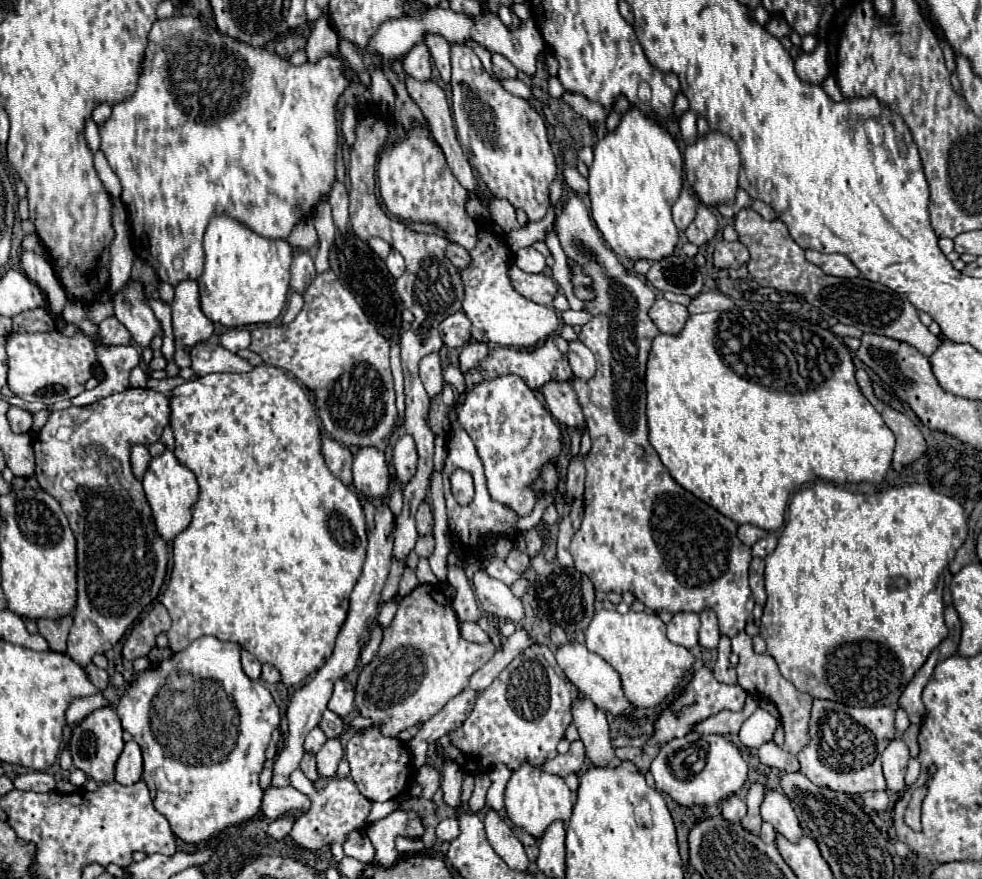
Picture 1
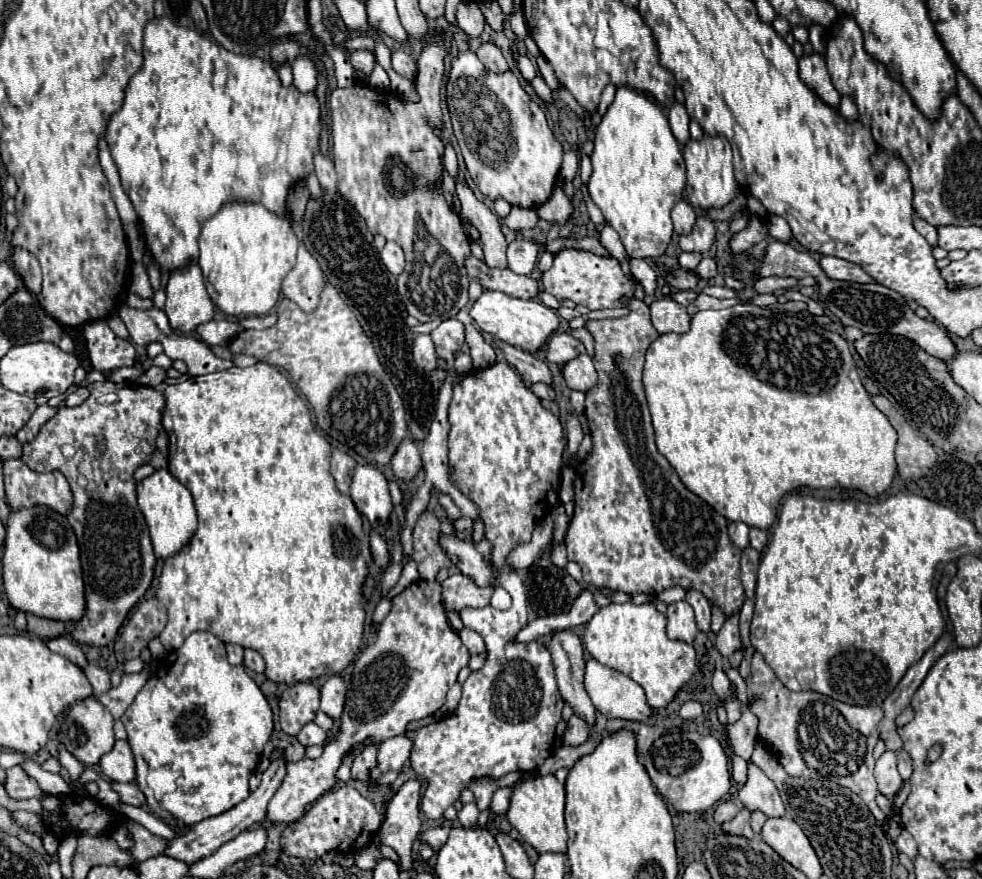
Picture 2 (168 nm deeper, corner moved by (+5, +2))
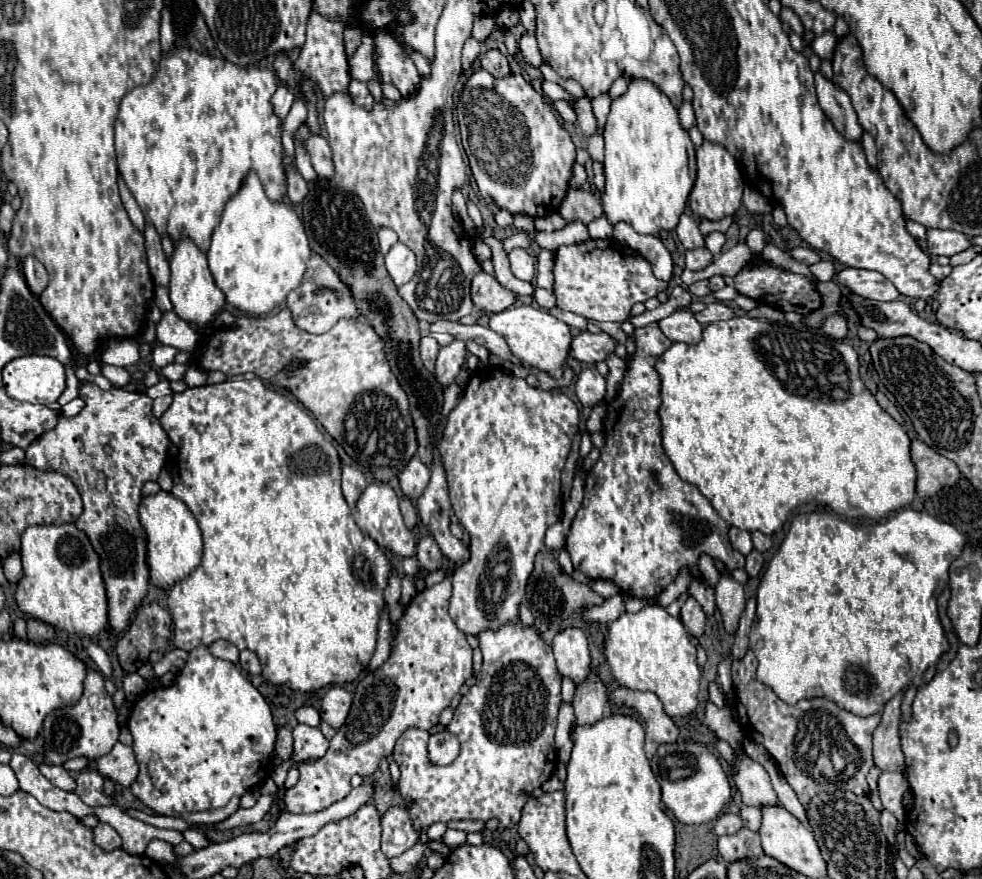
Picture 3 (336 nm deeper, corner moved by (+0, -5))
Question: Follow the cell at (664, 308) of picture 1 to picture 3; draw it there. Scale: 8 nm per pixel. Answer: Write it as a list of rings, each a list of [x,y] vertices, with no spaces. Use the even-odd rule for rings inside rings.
[[[680,308],[674,314],[662,318],[658,326],[664,332],[664,336],[672,342],[696,344],[702,338],[702,326],[688,308]]]

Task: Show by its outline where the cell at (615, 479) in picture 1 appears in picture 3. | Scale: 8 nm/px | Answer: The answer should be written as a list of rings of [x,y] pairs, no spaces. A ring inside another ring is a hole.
[[[648,324],[644,328],[634,330],[634,354],[626,354],[626,374],[620,382],[618,396],[608,404],[602,434],[606,438],[604,448],[600,450],[600,458],[594,468],[586,474],[584,480],[584,500],[580,510],[572,520],[572,528],[566,536],[566,550],[572,558],[574,570],[586,574],[592,580],[610,580],[622,592],[636,598],[652,600],[668,584],[680,574],[680,570],[690,568],[694,578],[700,576],[698,558],[708,554],[712,560],[720,560],[724,564],[722,574],[732,574],[736,568],[744,568],[746,558],[730,546],[728,540],[728,524],[718,516],[712,504],[698,492],[696,486],[684,482],[670,458],[662,450],[662,436],[660,436],[660,380],[654,370],[654,364],[664,350],[672,346],[672,342],[662,334],[658,324]]]

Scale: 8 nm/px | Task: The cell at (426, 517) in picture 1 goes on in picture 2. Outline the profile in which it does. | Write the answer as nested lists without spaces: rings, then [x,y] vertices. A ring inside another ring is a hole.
[[[423,513],[413,529],[413,559],[425,581],[435,581],[441,567],[449,567],[449,559],[439,547],[441,523],[433,513]]]

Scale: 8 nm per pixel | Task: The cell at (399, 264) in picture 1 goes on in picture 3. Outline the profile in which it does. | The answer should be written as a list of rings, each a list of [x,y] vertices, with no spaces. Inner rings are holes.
[[[396,244],[390,248],[390,252],[386,254],[386,270],[390,274],[390,278],[394,280],[396,286],[406,284],[408,280],[414,278],[418,266],[416,266],[416,258],[414,252],[408,250],[404,244]]]

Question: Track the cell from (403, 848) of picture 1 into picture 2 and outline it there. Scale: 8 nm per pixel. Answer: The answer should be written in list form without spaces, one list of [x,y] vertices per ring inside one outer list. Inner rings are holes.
[[[433,827],[433,829],[427,829],[425,833],[421,833],[420,839],[429,843],[433,851],[439,851],[445,845],[447,835],[449,835],[449,827]]]

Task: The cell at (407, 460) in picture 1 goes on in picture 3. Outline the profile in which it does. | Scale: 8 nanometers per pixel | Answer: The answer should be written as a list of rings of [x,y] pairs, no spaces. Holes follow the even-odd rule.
[[[414,454],[414,458],[400,472],[400,488],[410,500],[418,500],[430,482],[430,468]]]

